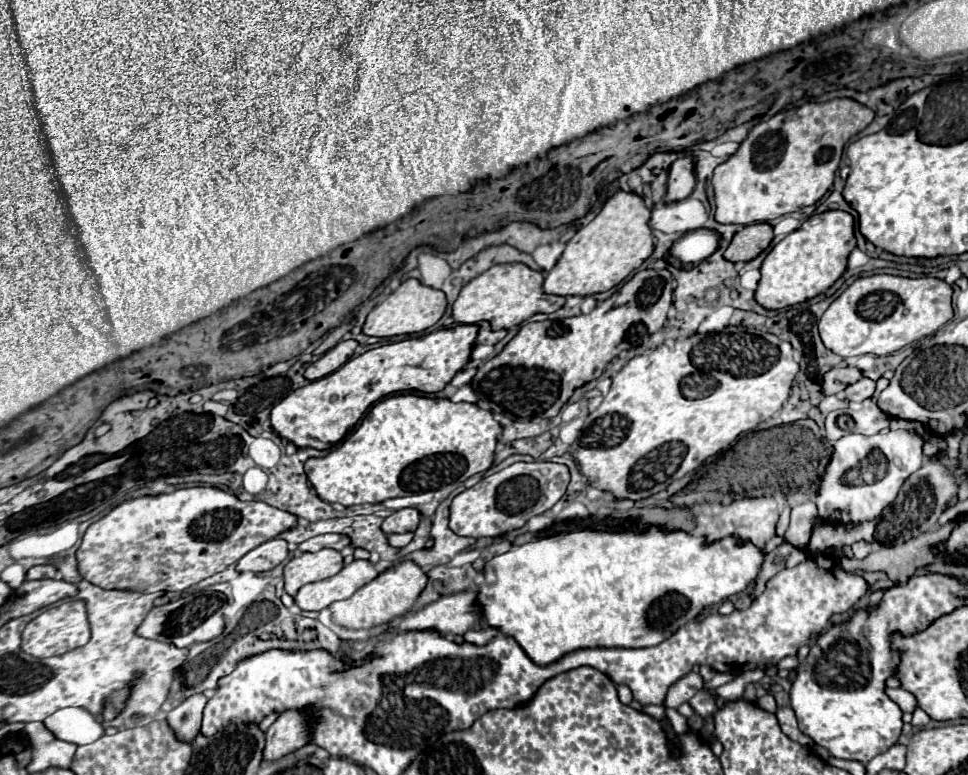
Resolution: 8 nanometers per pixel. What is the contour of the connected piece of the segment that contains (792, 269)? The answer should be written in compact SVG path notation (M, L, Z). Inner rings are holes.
M841 210L813 214L799 230L785 236L763 260L755 300L765 310L781 310L811 300L829 290L845 272L847 258L855 248L853 216Z

